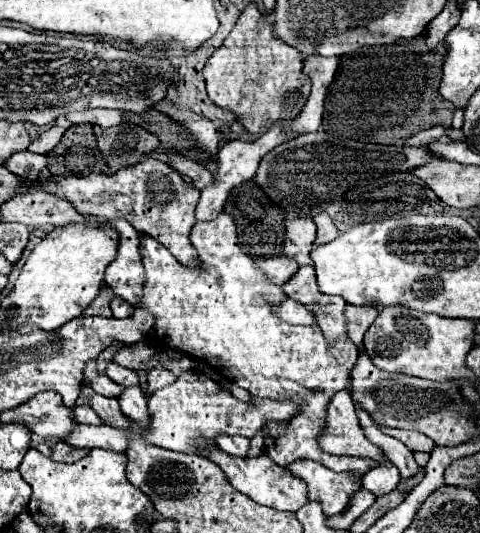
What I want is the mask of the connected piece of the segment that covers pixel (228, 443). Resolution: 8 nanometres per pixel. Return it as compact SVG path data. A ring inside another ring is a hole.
M217 435L215 441L225 453L235 455L235 457L247 457L249 451L249 439L241 439L241 437L231 437L231 435Z

